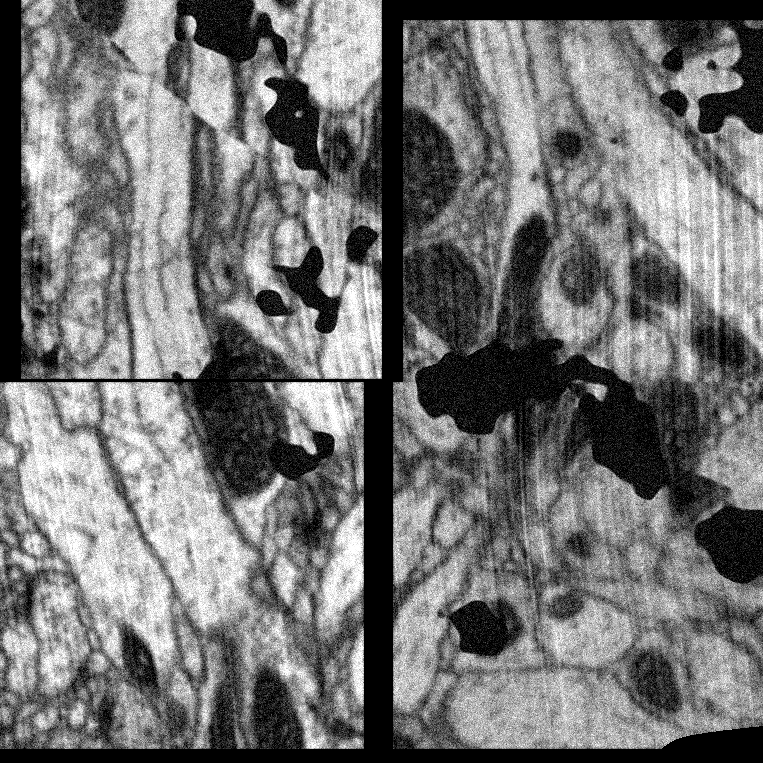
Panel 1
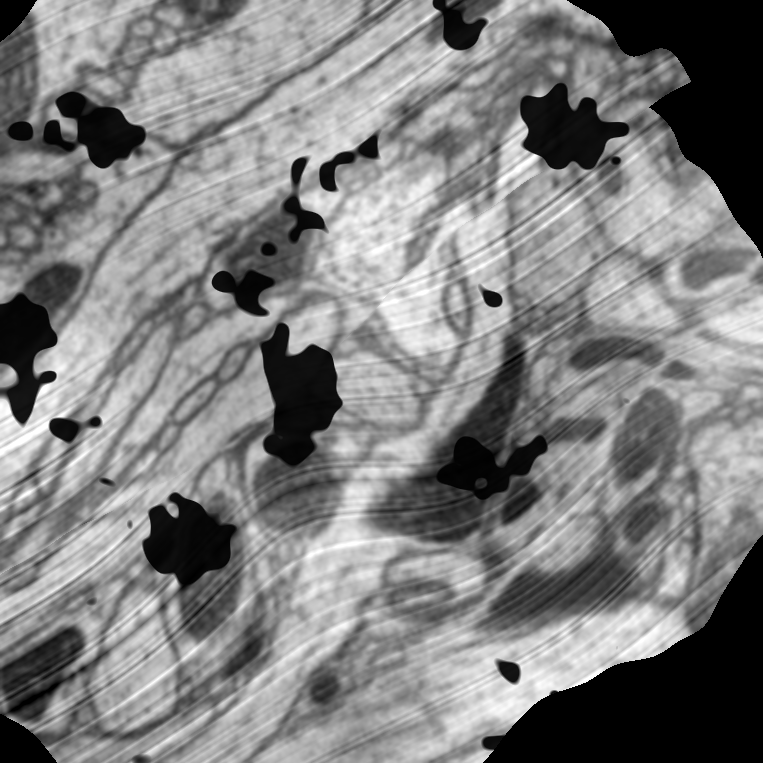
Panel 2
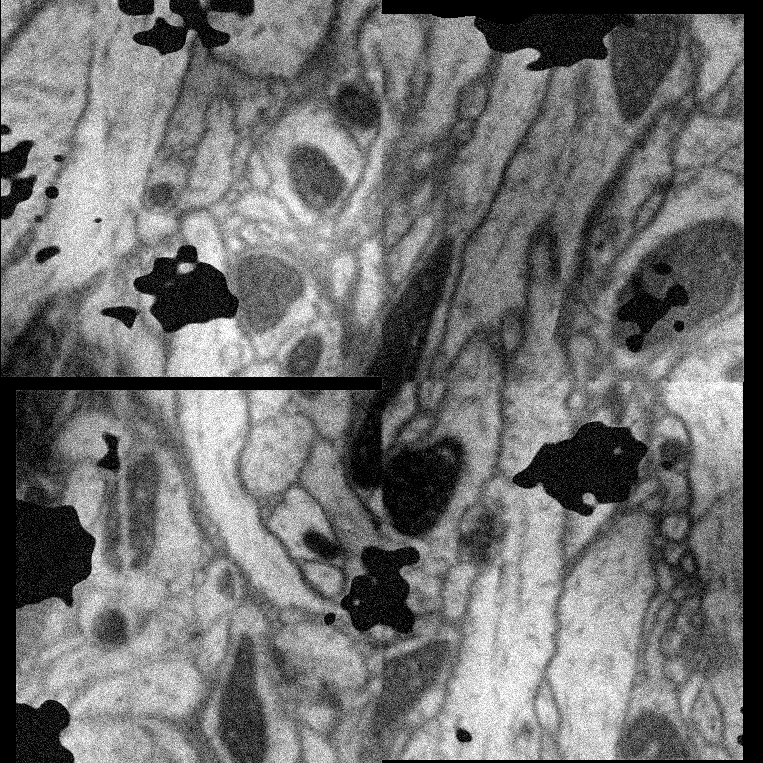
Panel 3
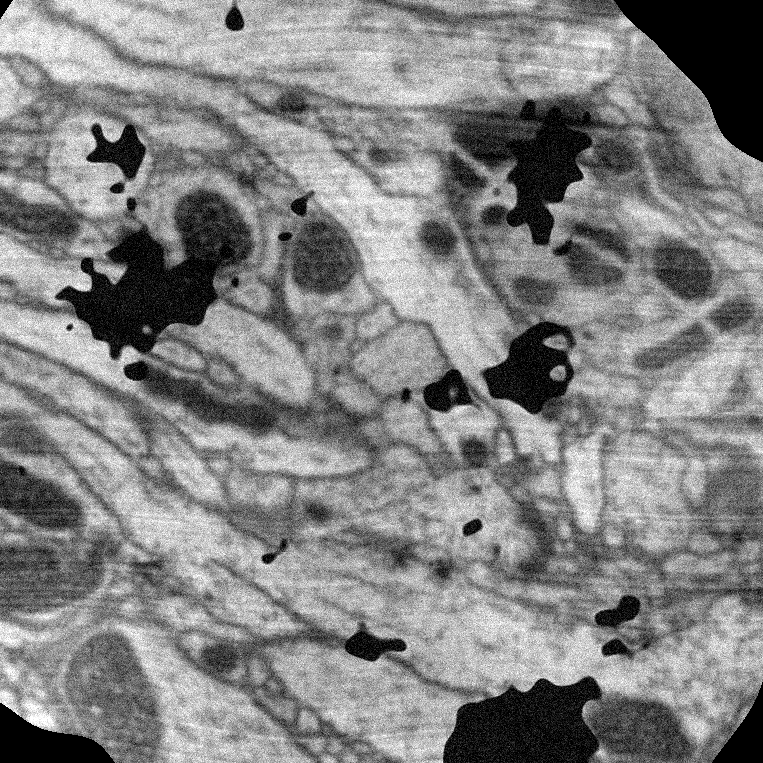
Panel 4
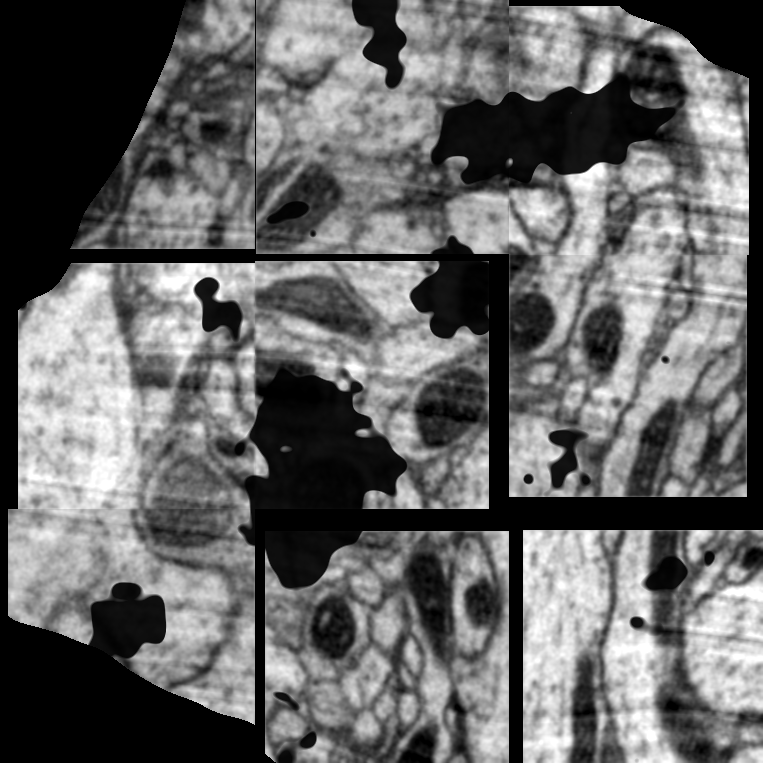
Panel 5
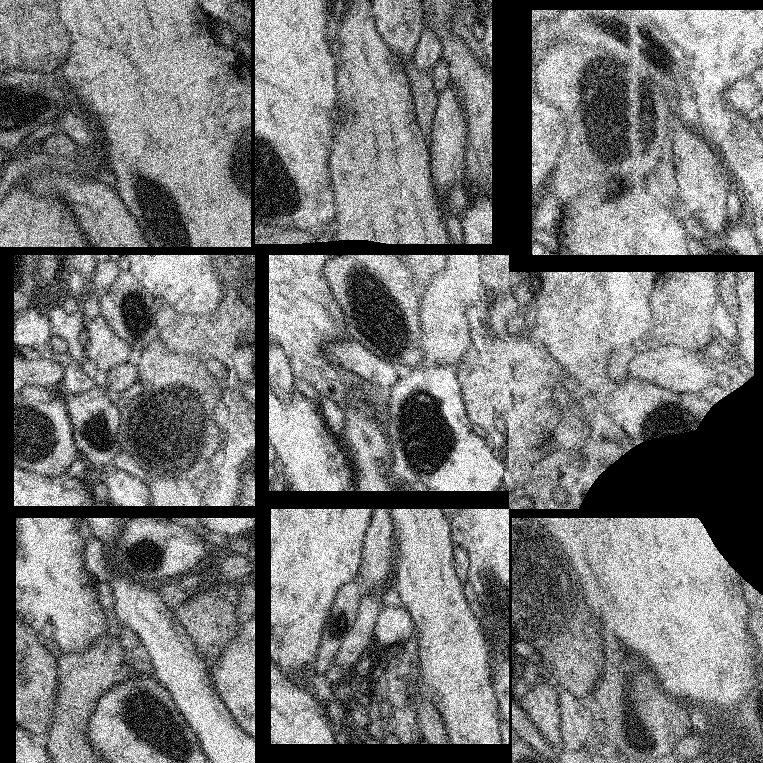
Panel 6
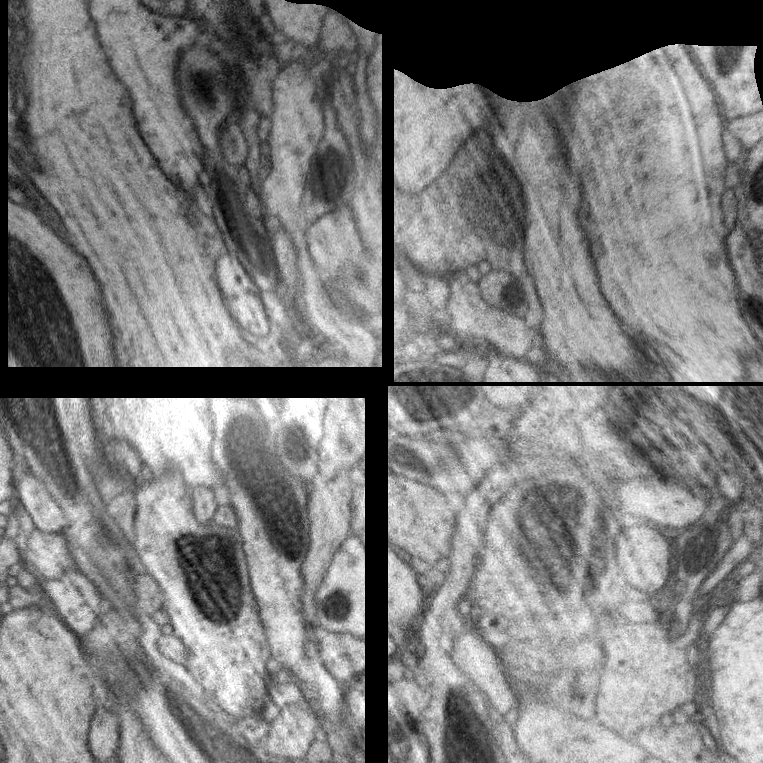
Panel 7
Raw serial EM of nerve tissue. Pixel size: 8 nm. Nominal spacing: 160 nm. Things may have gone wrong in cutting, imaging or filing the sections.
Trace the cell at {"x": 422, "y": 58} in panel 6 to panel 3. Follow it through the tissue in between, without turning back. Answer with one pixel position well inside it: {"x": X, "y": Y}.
{"x": 545, "y": 709}

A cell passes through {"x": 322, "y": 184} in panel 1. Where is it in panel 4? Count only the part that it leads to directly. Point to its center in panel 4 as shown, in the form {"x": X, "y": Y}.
{"x": 256, "y": 295}

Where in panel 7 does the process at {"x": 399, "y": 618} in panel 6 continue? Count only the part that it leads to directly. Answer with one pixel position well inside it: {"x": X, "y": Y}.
{"x": 48, "y": 518}

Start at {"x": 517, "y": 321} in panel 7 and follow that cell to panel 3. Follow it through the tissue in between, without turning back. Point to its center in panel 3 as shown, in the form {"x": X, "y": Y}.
{"x": 209, "y": 179}

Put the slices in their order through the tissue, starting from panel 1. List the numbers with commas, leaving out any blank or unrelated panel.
1, 2, 4, 3, 7, 5, 6

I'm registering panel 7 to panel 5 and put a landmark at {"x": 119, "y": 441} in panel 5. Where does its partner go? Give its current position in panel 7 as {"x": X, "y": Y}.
{"x": 584, "y": 225}

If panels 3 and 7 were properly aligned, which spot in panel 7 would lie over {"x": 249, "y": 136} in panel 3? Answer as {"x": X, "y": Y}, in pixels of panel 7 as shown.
{"x": 426, "y": 258}

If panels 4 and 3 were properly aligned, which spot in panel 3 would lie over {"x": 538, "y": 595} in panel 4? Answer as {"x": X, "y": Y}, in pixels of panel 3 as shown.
{"x": 442, "y": 625}

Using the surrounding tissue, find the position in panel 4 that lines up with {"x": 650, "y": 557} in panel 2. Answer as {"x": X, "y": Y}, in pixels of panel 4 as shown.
{"x": 617, "y": 127}

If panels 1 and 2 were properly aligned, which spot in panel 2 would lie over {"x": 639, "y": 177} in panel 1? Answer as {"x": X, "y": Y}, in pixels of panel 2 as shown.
{"x": 424, "y": 698}

